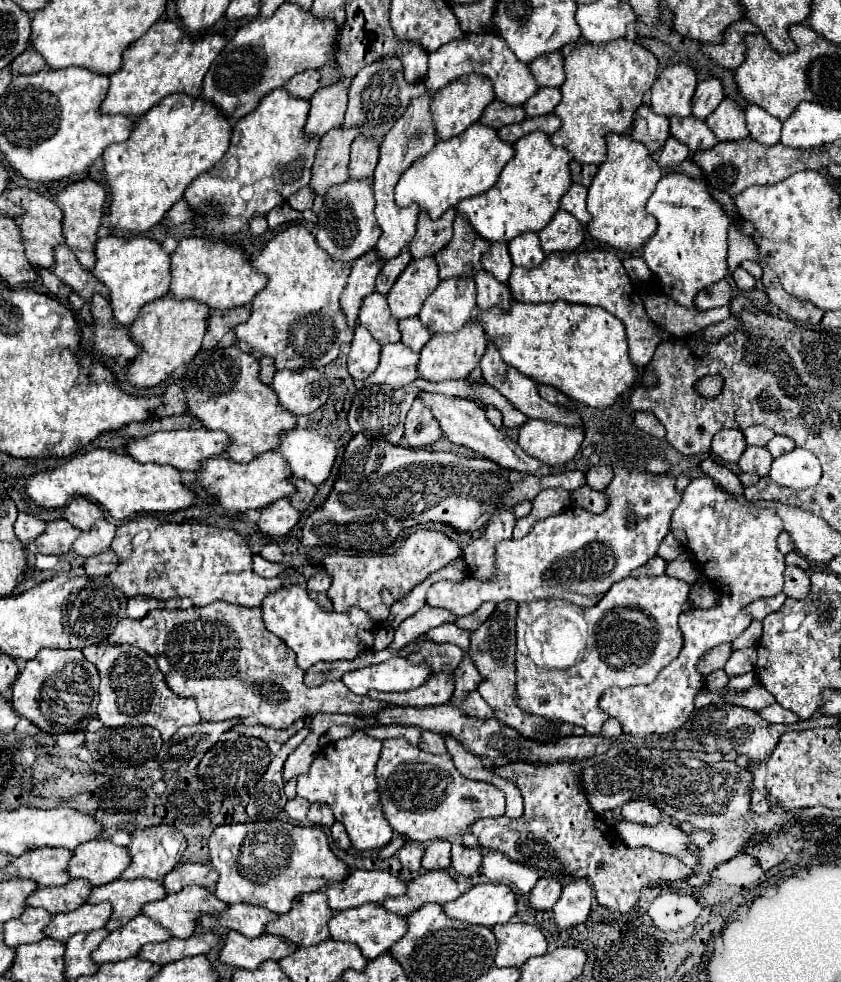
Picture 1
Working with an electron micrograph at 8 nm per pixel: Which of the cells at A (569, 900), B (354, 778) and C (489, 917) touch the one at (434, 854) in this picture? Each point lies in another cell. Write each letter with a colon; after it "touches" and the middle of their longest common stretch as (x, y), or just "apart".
A: apart
B: apart
C: apart

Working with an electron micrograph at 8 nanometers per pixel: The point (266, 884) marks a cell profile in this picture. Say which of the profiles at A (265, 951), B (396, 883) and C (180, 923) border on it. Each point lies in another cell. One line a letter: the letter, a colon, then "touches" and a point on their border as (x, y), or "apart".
A: apart
B: touches (336, 882)
C: touches (219, 899)

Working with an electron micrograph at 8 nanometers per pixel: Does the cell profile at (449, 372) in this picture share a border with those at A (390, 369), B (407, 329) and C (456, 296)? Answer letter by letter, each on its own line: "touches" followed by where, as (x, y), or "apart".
A: touches (418, 365)
B: touches (426, 343)
C: touches (455, 330)

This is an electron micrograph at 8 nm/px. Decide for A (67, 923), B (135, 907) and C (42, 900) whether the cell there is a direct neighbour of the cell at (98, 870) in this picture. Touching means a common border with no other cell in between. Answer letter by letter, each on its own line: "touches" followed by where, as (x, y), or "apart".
A: apart
B: touches (107, 883)
C: touches (85, 879)

